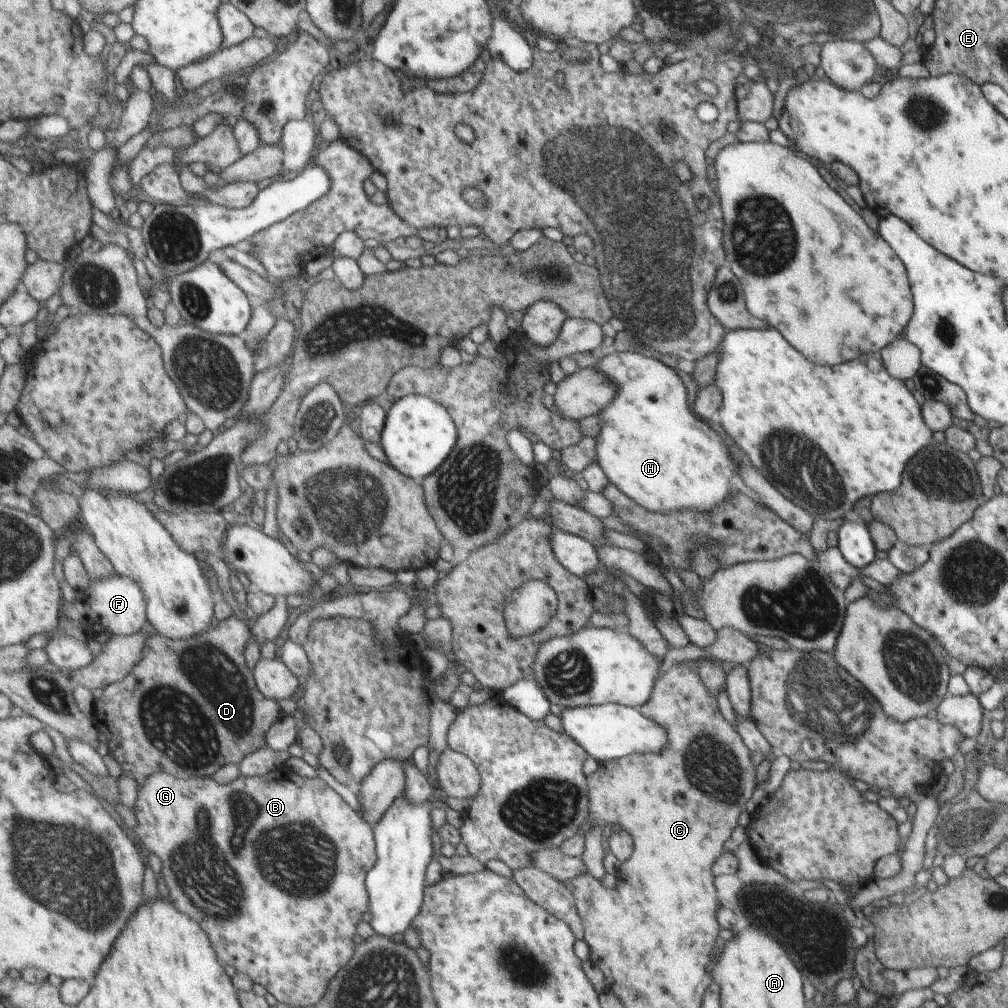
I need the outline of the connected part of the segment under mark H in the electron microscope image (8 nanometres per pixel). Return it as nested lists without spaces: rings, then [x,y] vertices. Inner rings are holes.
[[[610,350],[609,354],[607,354],[607,356],[605,356],[598,364],[593,366],[593,368],[596,371],[599,371],[604,377],[607,377],[608,381],[612,385],[616,386],[615,388],[616,394],[612,398],[612,401],[608,405],[605,405],[604,409],[600,410],[600,412],[597,414],[599,418],[603,421],[603,425],[601,427],[599,434],[595,436],[595,440],[596,440],[595,442],[596,462],[595,463],[597,463],[600,466],[602,472],[608,478],[608,481],[611,485],[615,486],[615,488],[617,488],[619,492],[627,496],[627,498],[631,502],[633,502],[634,506],[638,505],[639,507],[644,508],[647,512],[661,513],[662,515],[677,513],[678,511],[689,511],[691,513],[709,513],[710,511],[713,511],[714,509],[719,508],[724,501],[729,500],[729,498],[731,497],[731,482],[729,482],[729,480],[731,480],[731,478],[733,478],[733,476],[737,474],[735,470],[731,468],[731,464],[737,463],[735,462],[735,456],[734,456],[734,462],[731,462],[731,454],[729,454],[729,451],[731,451],[731,447],[727,448],[727,446],[725,446],[725,442],[723,442],[723,438],[721,438],[721,436],[719,436],[719,434],[717,434],[717,432],[713,428],[710,428],[709,425],[705,423],[705,421],[702,421],[700,417],[697,417],[696,413],[691,412],[691,410],[689,410],[689,404],[687,404],[687,392],[685,392],[685,386],[683,386],[683,382],[679,380],[679,376],[675,374],[675,371],[671,370],[671,367],[667,368],[667,366],[665,366],[665,363],[659,362],[659,360],[653,357],[645,357],[642,354],[629,354],[629,352],[616,353]]]

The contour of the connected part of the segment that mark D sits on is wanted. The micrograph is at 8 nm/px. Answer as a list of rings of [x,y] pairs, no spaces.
[[[231,615],[218,621],[205,636],[197,636],[187,641],[172,641],[163,635],[154,634],[145,643],[142,659],[133,667],[129,676],[120,683],[108,686],[96,703],[96,726],[99,730],[115,724],[119,734],[119,744],[125,748],[123,754],[129,756],[129,764],[141,764],[141,770],[122,768],[136,782],[142,785],[151,774],[165,771],[182,779],[196,776],[211,776],[221,766],[229,762],[240,764],[249,753],[267,747],[267,734],[272,725],[282,716],[277,702],[265,698],[260,692],[254,672],[245,660],[245,648],[251,640],[251,630],[245,622]]]

